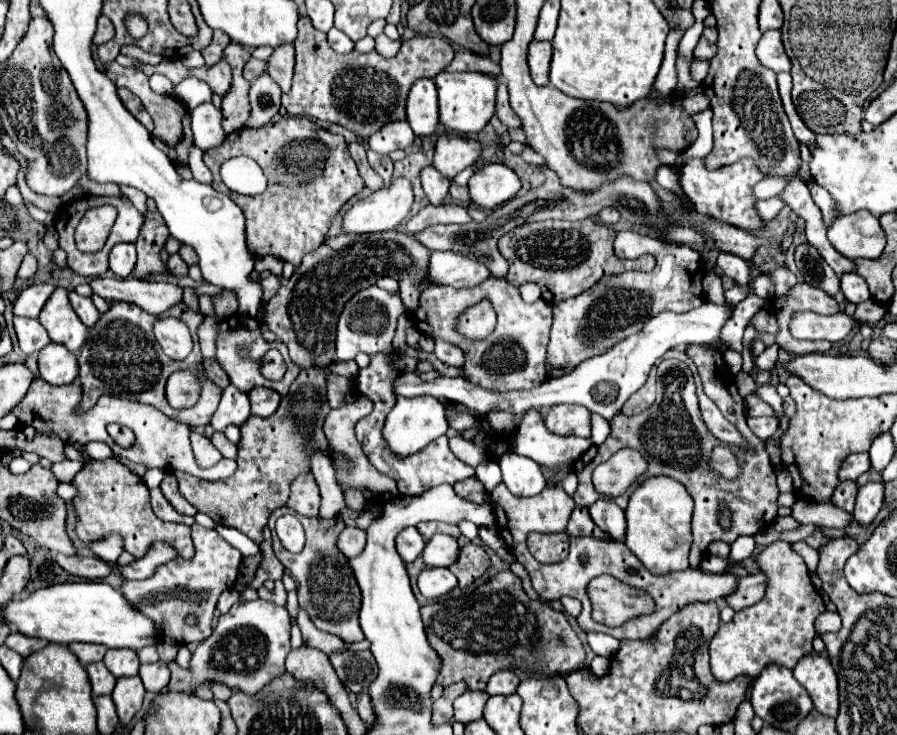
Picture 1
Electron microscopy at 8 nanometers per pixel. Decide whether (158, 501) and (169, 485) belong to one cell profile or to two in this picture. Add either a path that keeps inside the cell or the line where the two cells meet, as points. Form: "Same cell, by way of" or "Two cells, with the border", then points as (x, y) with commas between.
Two cells, with the border (160, 487), (160, 490), (162, 490), (162, 494), (166, 497), (166, 500), (168, 500), (168, 502), (170, 502), (170, 504), (180, 514), (194, 517)

